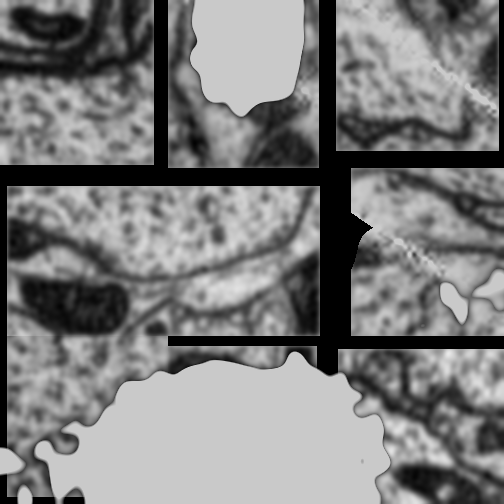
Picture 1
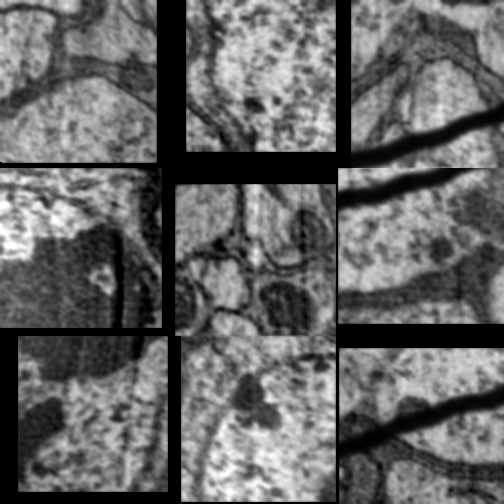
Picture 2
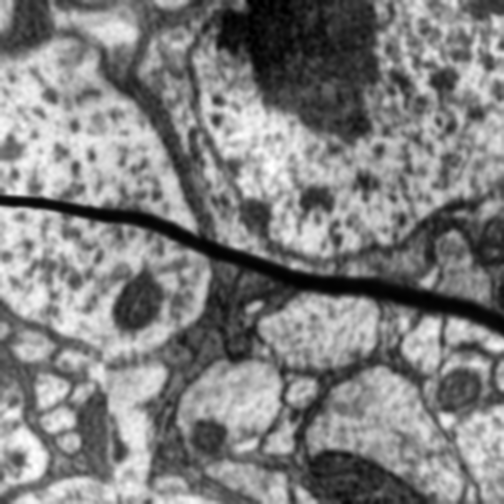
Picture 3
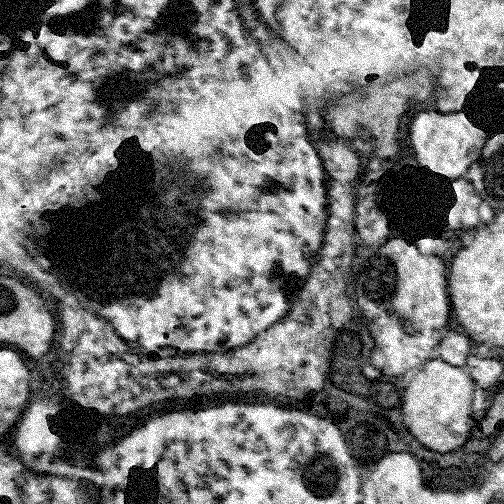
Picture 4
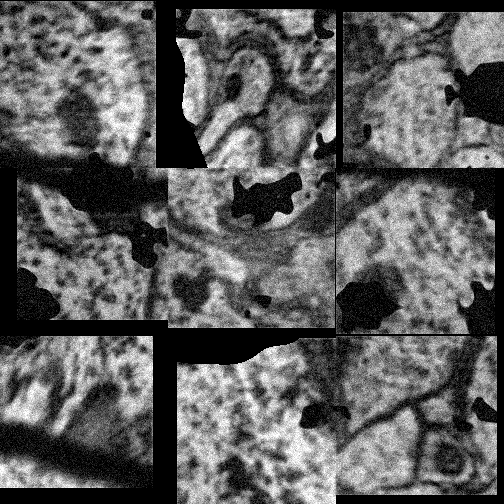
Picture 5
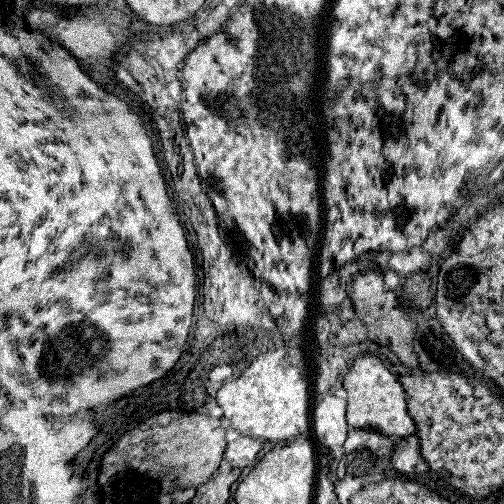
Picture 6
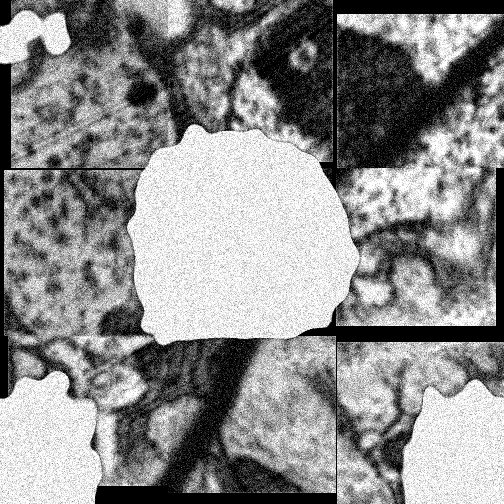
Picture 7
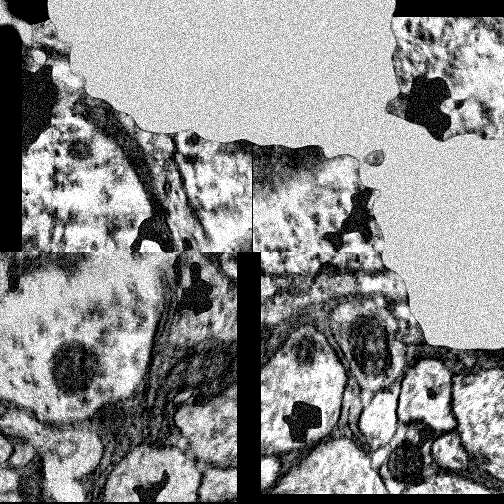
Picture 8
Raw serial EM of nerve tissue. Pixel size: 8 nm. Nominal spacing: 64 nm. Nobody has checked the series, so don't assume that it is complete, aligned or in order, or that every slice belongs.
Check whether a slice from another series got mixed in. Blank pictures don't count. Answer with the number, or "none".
1

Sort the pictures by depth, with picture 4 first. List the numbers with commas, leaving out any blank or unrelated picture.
4, 2, 7, 8, 3, 6, 5

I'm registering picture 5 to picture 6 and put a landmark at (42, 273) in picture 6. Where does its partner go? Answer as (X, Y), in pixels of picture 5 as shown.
(69, 264)

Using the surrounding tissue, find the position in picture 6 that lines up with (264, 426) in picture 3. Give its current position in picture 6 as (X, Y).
(200, 477)

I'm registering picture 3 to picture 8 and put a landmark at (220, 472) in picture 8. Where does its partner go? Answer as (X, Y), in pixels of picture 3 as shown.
(302, 379)

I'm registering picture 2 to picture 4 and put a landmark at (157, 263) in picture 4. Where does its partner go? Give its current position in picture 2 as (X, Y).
(30, 263)

